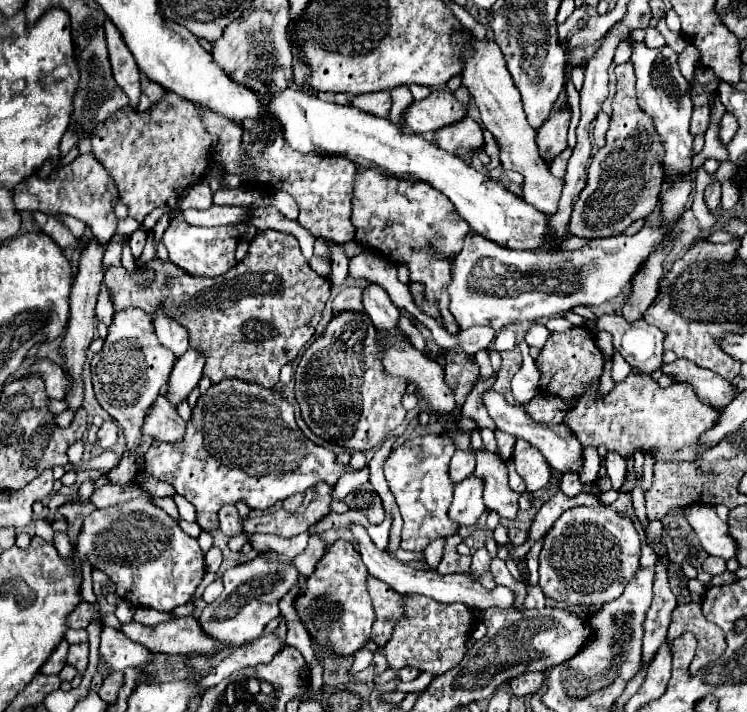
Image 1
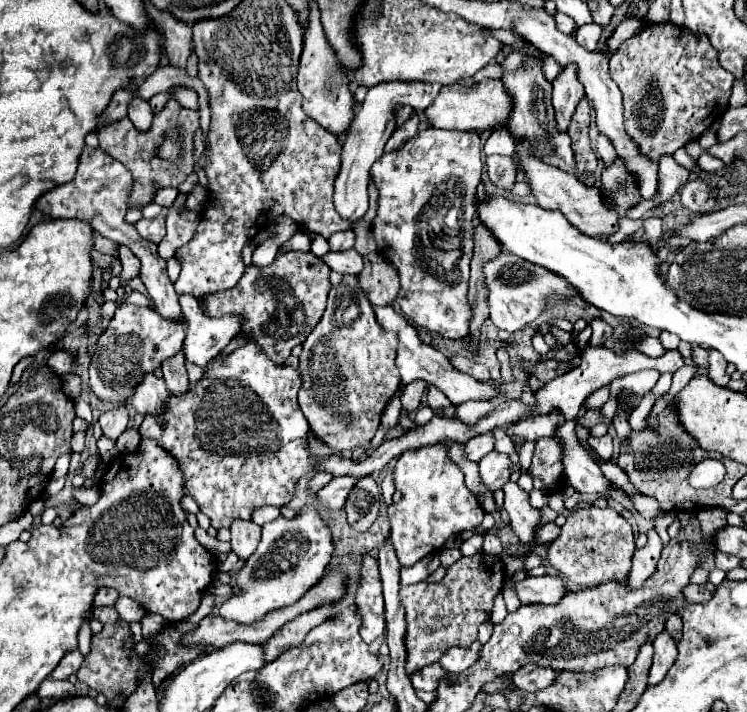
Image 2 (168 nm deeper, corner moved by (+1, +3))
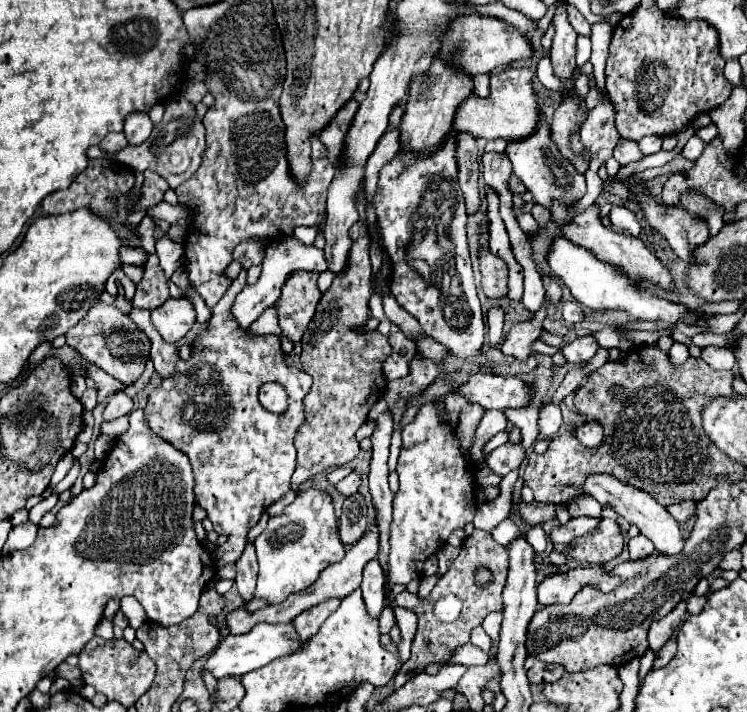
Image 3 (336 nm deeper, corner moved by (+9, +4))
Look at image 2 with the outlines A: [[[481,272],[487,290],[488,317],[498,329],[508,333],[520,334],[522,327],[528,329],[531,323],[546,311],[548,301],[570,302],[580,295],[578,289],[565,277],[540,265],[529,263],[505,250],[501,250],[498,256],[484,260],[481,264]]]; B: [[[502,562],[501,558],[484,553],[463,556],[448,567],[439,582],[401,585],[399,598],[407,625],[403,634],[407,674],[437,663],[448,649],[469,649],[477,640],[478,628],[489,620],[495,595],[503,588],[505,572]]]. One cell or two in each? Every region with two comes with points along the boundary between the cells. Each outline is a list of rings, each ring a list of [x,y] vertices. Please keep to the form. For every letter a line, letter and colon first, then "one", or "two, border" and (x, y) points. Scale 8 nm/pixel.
A: one
B: one

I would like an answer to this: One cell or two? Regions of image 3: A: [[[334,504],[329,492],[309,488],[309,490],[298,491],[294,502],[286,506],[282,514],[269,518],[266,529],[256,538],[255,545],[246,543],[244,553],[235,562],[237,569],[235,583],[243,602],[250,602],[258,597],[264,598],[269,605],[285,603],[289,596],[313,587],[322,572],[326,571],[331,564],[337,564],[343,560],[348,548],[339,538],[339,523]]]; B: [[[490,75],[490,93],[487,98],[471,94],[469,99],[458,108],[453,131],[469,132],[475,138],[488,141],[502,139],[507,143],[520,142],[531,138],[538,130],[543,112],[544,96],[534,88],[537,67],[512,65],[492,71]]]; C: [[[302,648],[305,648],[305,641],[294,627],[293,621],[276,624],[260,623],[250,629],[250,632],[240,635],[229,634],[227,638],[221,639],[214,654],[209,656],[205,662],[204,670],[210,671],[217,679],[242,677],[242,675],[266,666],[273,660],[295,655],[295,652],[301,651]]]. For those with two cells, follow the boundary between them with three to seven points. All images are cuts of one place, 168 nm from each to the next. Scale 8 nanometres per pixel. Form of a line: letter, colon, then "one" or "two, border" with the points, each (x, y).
A: two, border (255, 545), (254, 550), (258, 565), (253, 593), (255, 596)
B: one
C: one

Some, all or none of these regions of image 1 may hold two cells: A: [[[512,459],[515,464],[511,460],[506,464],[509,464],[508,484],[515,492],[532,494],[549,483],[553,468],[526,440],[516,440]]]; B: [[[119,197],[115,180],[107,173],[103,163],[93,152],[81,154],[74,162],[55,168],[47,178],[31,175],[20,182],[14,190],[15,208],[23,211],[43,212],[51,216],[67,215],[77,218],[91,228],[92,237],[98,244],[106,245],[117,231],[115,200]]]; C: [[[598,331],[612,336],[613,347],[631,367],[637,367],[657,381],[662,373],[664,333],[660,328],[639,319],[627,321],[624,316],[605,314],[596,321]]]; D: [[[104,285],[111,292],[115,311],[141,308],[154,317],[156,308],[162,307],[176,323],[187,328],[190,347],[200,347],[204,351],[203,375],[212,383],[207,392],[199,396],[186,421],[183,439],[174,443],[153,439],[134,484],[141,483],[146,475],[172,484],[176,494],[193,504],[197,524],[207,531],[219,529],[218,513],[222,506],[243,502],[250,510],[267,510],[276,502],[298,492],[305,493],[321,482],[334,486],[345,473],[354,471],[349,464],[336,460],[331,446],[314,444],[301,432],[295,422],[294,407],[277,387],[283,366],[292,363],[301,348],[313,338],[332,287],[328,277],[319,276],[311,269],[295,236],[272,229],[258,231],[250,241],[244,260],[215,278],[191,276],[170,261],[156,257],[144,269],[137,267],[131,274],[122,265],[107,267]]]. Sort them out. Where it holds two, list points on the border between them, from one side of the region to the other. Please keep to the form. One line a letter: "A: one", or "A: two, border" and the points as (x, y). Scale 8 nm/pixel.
A: two, border (515, 464), (515, 471), (523, 480), (526, 490)
B: one
C: one
D: two, border (212, 384), (225, 378), (238, 378), (246, 382), (259, 383), (264, 387), (277, 387)

